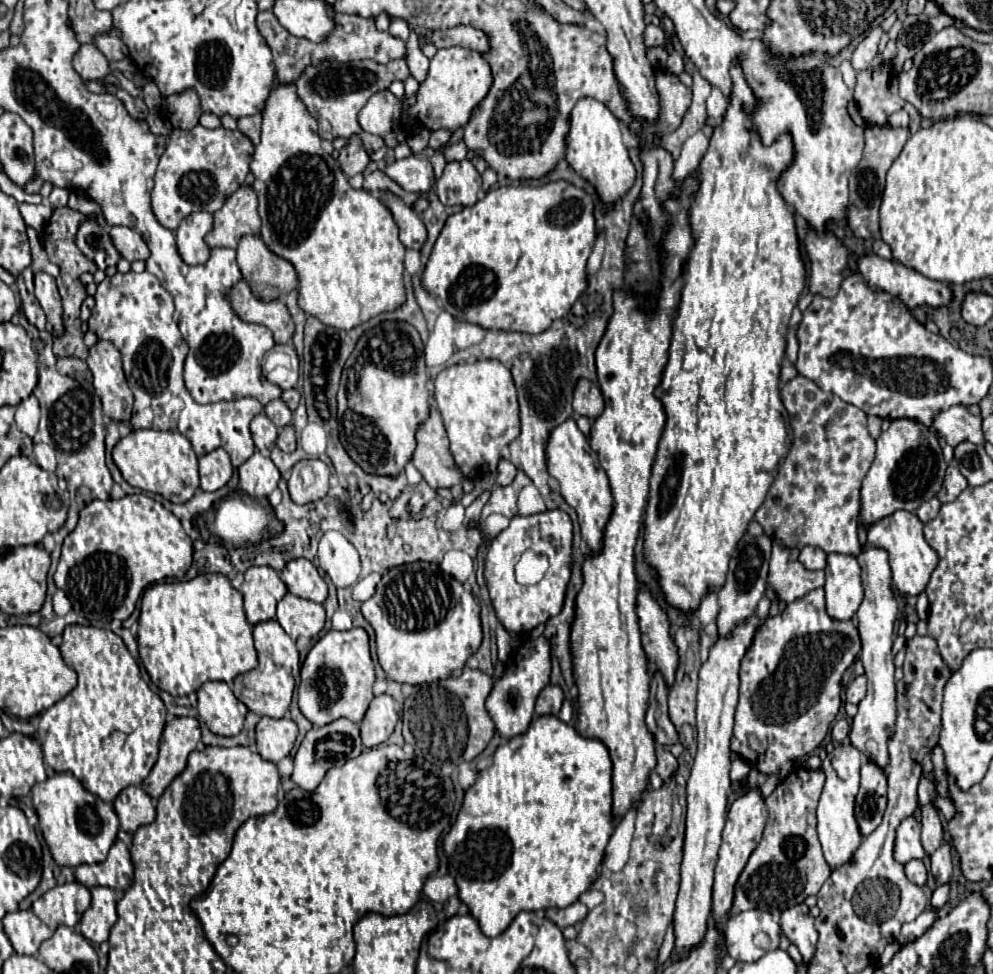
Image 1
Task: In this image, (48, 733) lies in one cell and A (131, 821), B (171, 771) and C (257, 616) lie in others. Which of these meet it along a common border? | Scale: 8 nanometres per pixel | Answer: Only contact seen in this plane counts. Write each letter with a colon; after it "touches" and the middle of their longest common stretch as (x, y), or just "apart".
A: touches (124, 788)
B: touches (157, 755)
C: apart

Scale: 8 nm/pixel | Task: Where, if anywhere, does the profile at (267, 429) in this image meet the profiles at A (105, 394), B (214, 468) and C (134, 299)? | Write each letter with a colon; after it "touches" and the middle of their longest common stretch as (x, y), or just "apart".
A: apart
B: apart
C: touches (250, 431)

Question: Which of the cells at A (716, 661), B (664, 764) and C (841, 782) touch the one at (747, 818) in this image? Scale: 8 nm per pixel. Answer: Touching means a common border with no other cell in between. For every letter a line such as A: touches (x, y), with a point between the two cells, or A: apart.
A: touches (716, 863)
B: apart
C: apart

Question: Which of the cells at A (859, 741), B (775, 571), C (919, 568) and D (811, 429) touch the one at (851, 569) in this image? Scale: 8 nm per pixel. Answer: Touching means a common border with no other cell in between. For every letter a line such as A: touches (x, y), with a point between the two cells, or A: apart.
A: touches (860, 584)
B: touches (825, 577)
C: apart
D: touches (841, 553)

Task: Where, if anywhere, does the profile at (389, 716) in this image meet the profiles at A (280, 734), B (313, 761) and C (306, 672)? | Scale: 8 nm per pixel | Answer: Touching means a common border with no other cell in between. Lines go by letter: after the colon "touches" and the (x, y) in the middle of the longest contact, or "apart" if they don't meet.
A: apart
B: touches (359, 735)
C: touches (366, 710)

